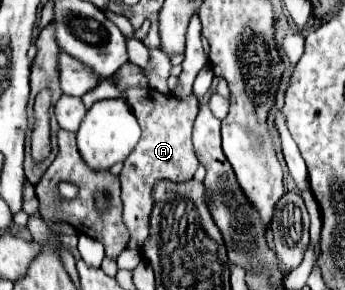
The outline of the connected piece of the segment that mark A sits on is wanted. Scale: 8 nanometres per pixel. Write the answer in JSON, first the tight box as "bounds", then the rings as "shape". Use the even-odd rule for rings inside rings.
{"bounds":[121,89,199,249],"shape":[[[129,89],[127,105],[131,107],[137,123],[141,127],[141,139],[133,153],[125,159],[121,169],[121,199],[123,199],[123,223],[131,233],[129,249],[141,249],[143,241],[149,237],[149,215],[153,209],[151,191],[161,179],[169,181],[189,181],[199,165],[193,145],[191,129],[199,111],[197,99],[191,95],[187,99],[177,99],[173,95],[163,95],[155,89]]]}

